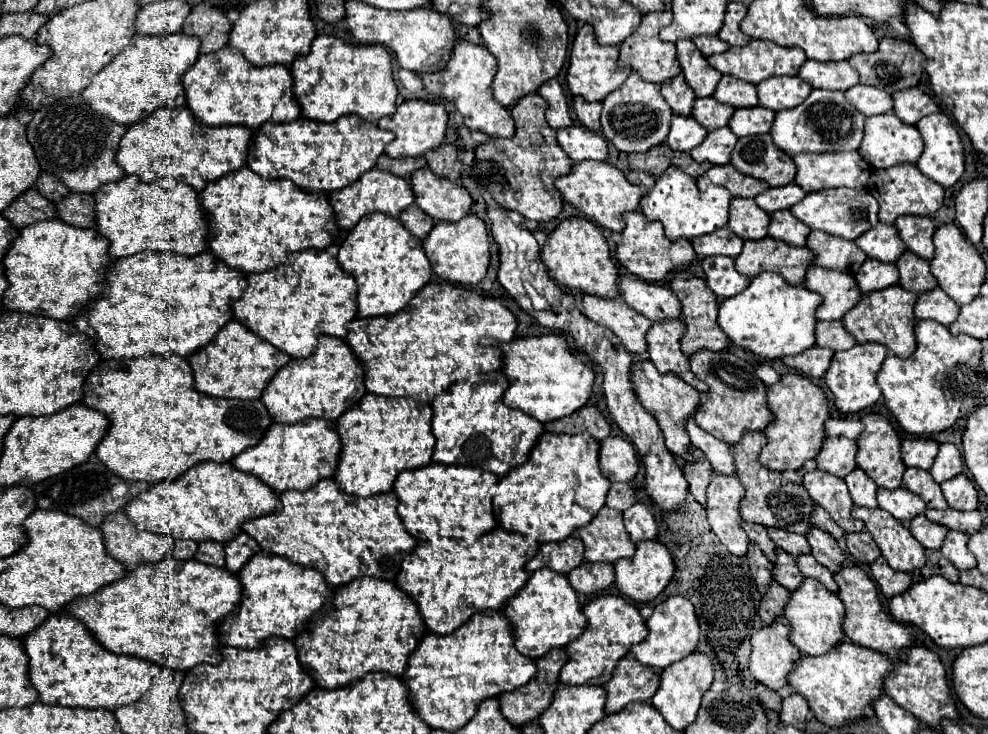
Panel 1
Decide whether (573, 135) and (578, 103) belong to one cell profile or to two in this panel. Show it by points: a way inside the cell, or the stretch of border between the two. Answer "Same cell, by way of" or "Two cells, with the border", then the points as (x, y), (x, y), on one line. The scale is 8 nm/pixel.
Two cells, with the border (575, 122), (577, 122), (578, 125), (584, 126), (585, 128), (592, 130), (593, 132), (601, 132)

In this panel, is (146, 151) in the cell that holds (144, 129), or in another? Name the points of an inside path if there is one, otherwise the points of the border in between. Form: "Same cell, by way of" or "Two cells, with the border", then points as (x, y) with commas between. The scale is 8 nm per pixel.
Same cell, by way of (140, 135)

